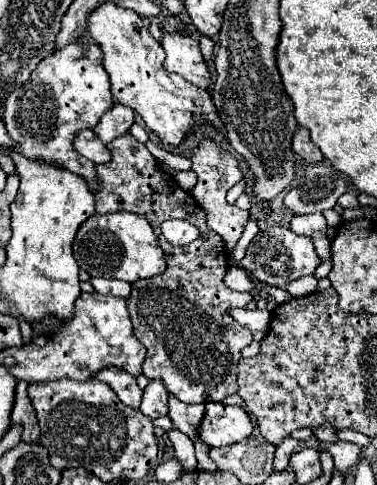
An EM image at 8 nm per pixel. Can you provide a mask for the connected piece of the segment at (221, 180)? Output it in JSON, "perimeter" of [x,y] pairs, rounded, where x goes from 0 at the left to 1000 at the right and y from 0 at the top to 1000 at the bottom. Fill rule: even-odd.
{"perimeter":[[[544,289],[538,293],[538,305],[523,305],[512,313],[507,334],[512,334],[512,355],[528,367],[523,371],[523,384],[512,388],[507,400],[512,400],[517,416],[549,437],[549,466],[586,487],[597,511],[613,520],[613,515],[623,515],[629,495],[639,491],[645,466],[660,454],[660,441],[655,437],[629,437],[629,429],[613,425],[613,421],[602,421],[602,412],[597,412],[602,392],[613,384],[623,384],[645,367],[645,359],[634,351],[634,338],[629,338],[629,330],[607,313],[581,309],[581,301],[570,293],[560,293],[560,289]]]}

